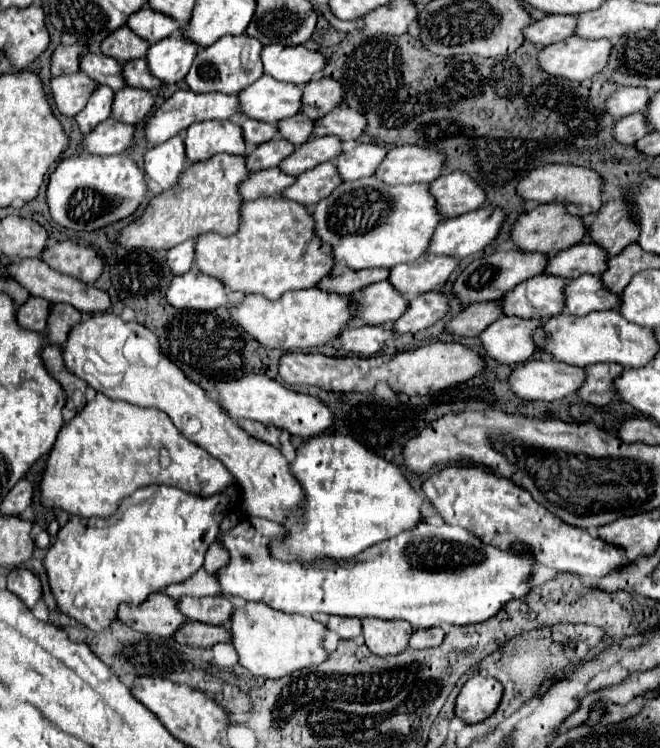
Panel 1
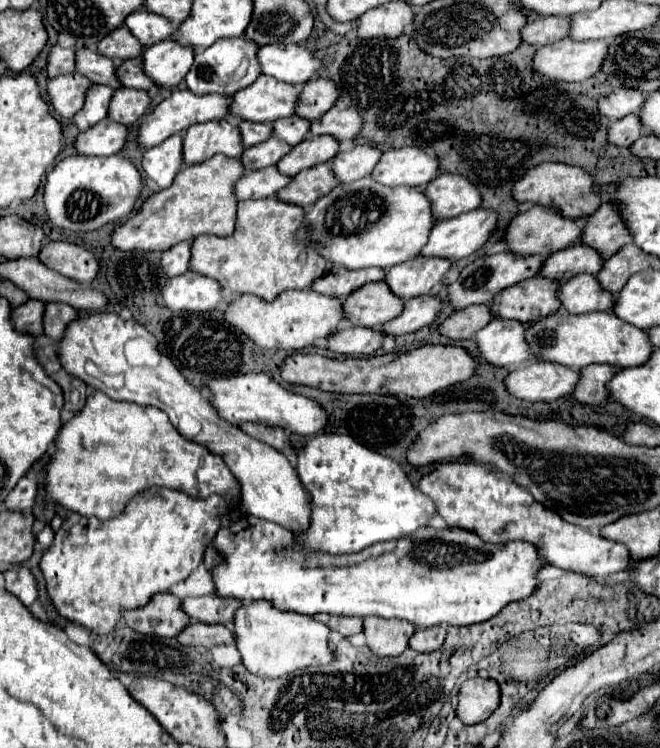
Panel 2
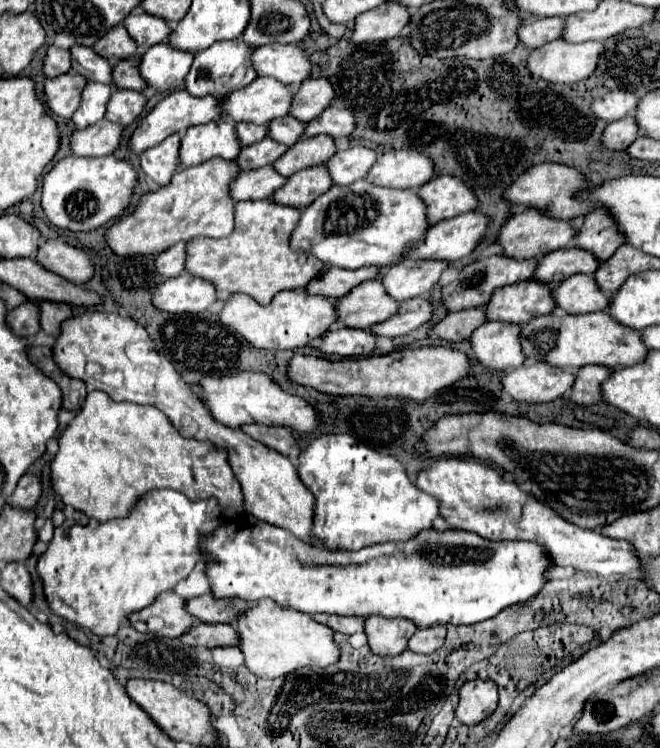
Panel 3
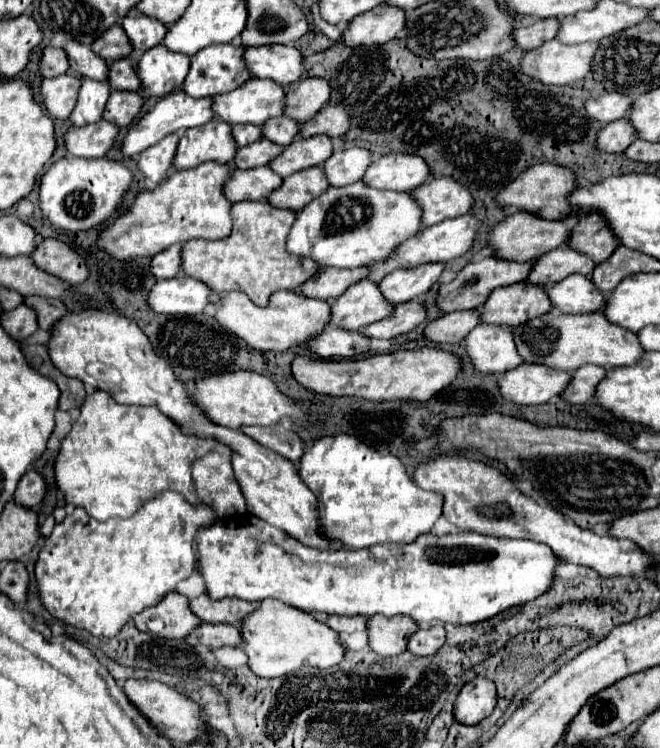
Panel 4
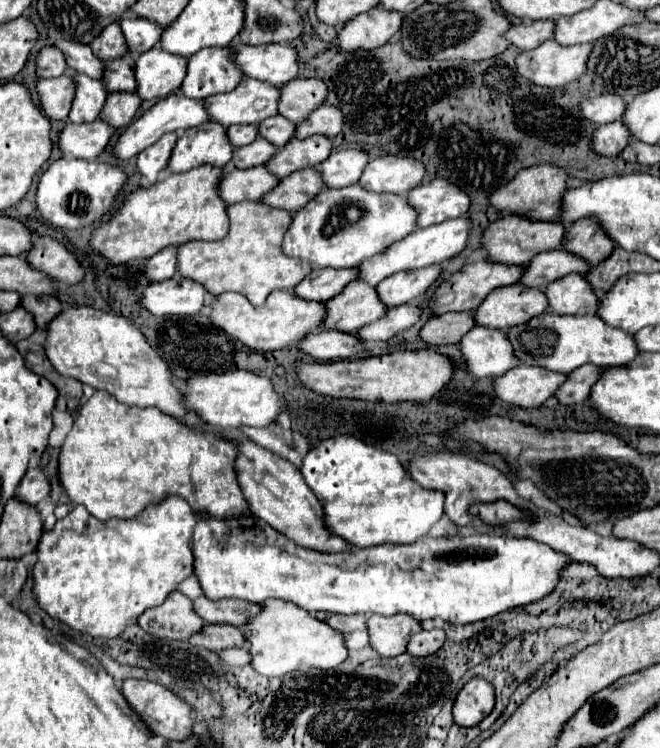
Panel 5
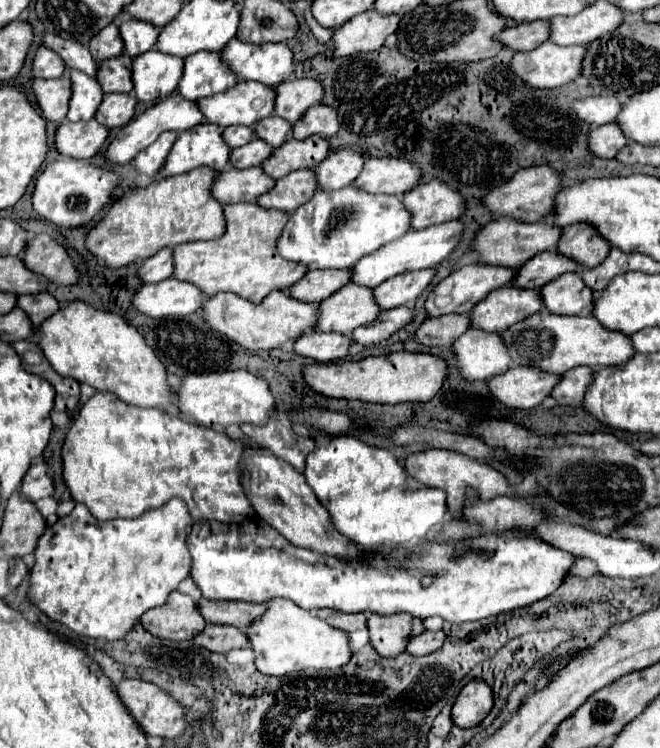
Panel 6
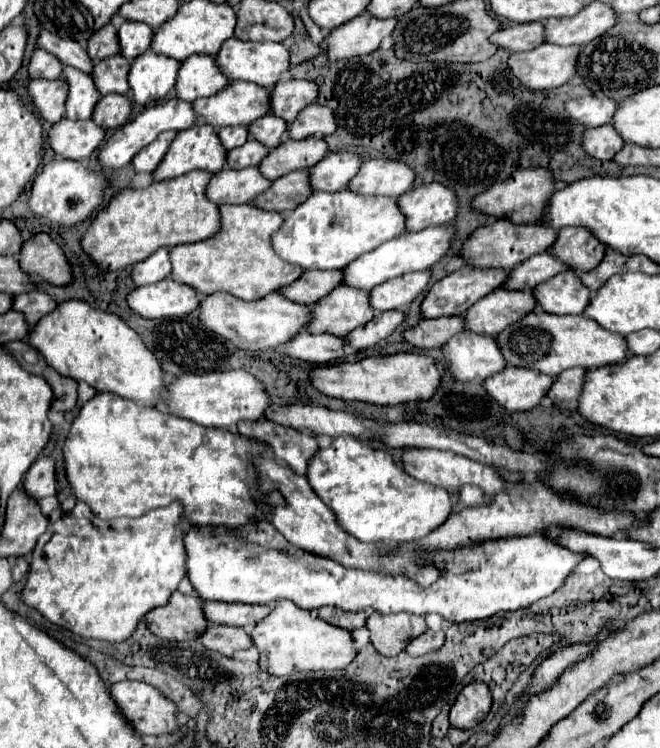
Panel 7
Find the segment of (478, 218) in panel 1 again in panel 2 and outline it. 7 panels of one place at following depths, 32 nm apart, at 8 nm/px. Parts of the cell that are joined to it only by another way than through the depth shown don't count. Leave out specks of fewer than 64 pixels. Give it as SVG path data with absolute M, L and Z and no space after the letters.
M472 210L456 218L440 220L430 236L428 244L420 250L420 256L438 256L446 260L460 260L480 250L496 226L496 214L488 210Z

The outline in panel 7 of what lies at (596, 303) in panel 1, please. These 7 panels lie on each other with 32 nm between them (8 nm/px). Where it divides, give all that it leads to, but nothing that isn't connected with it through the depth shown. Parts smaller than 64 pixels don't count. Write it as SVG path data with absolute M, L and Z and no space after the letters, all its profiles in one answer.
M564 270L534 286L532 294L536 308L548 314L582 314L590 300L590 290L582 286L572 270Z

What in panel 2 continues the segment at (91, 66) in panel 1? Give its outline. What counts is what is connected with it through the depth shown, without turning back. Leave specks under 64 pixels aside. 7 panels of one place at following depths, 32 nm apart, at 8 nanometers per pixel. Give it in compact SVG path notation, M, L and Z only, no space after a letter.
M76 48L76 72L84 74L94 84L106 84L110 88L118 88L118 80L114 80L116 64L88 48Z

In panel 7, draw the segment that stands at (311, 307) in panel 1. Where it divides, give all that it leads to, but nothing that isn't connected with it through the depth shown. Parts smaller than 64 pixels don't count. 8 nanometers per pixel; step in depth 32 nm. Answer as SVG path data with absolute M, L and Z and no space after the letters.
M216 292L202 298L198 306L198 320L206 330L220 334L234 346L256 352L262 348L276 348L290 340L290 336L296 336L298 330L302 330L302 324L298 324L298 312L308 312L308 306L290 302L278 292L270 292L262 300L254 302L238 300L234 296L228 296L226 292Z

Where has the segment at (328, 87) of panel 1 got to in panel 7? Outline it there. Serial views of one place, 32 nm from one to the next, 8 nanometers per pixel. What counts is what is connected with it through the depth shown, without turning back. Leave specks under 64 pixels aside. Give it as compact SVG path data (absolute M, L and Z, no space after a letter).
M308 80L278 82L270 90L270 112L290 122L304 106L312 104L316 96L318 96L318 86L314 82Z

